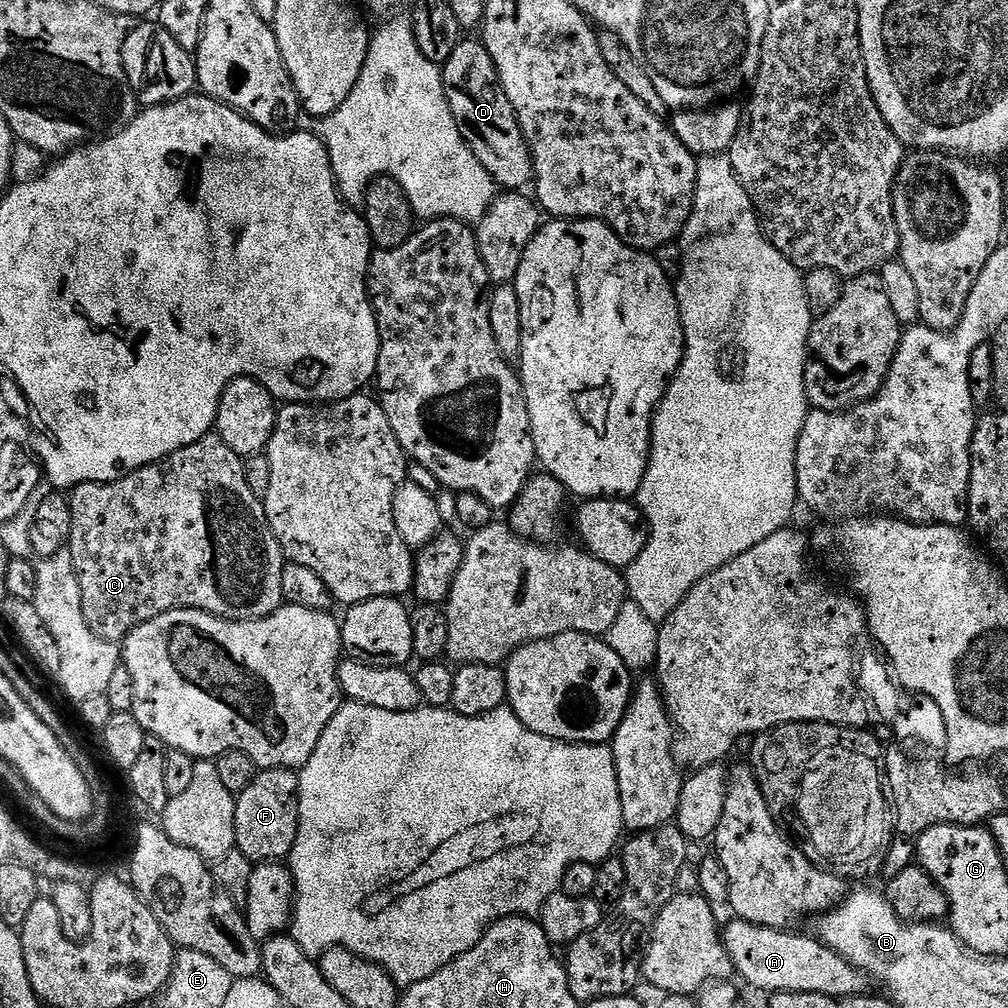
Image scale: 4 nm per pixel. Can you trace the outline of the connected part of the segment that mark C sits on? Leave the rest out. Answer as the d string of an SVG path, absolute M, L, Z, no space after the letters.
M219 434L203 436L198 442L170 454L156 464L147 464L134 474L109 484L77 484L70 492L72 510L72 536L70 549L73 564L76 567L78 586L82 590L82 614L98 638L113 642L123 642L132 631L154 618L174 610L198 610L223 620L257 620L274 614L285 603L282 590L283 568L286 563L284 551L280 548L278 538L274 538L272 528L268 525L264 501L250 490L244 473L245 461Z

